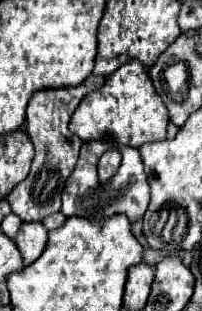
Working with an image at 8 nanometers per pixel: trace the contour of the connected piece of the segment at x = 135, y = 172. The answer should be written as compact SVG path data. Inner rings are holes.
M83 142L81 146L81 154L77 160L77 166L73 170L73 174L69 176L65 190L63 190L63 206L61 212L65 216L79 216L79 218L89 218L89 220L105 220L111 218L115 214L125 214L129 218L131 224L135 224L137 220L143 218L145 210L149 206L149 184L143 172L143 162L139 156L137 148L129 148L129 146L117 146L117 144L109 144L109 142ZM109 148L117 148L121 152L121 166L117 170L117 174L103 186L105 196L89 196L89 190L99 190L99 176L97 176L97 162L101 158L103 152L107 152Z

